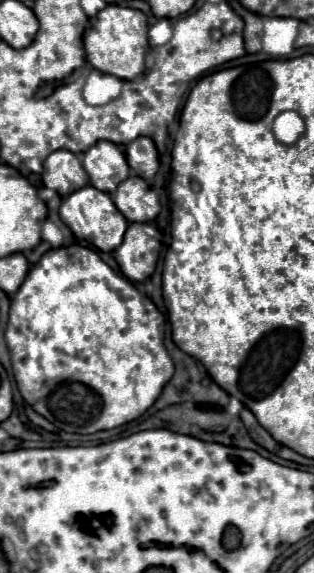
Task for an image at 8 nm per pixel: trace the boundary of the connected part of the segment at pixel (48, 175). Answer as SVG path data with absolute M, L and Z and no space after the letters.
M60 149L48 155L48 159L44 161L42 181L46 187L66 197L68 193L74 193L76 189L88 185L88 173L84 171L80 159L72 151Z

